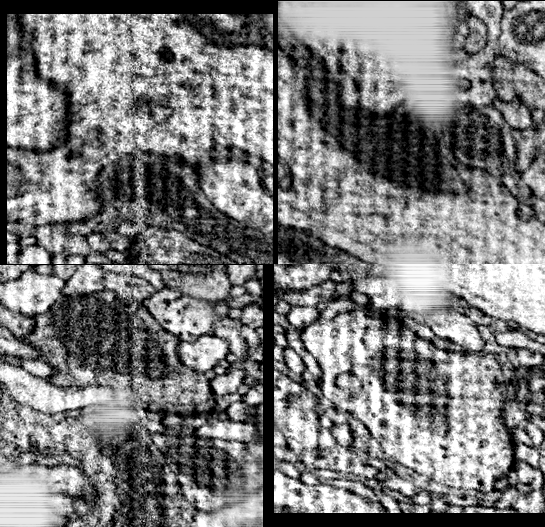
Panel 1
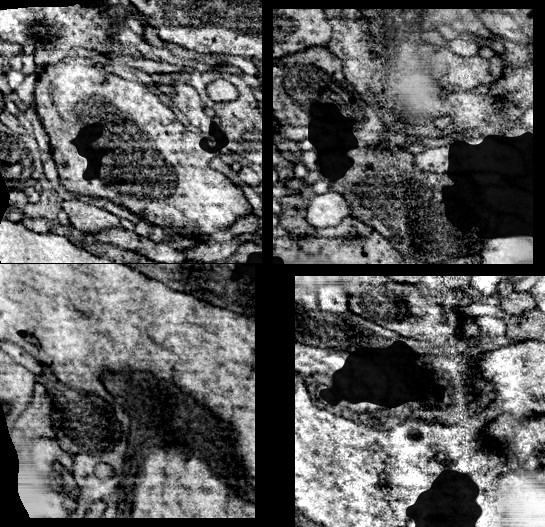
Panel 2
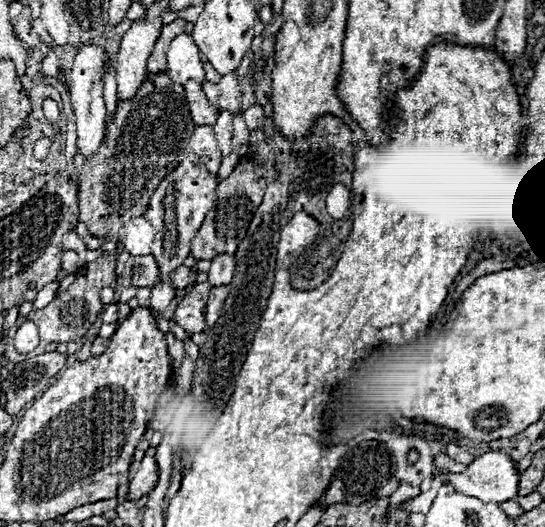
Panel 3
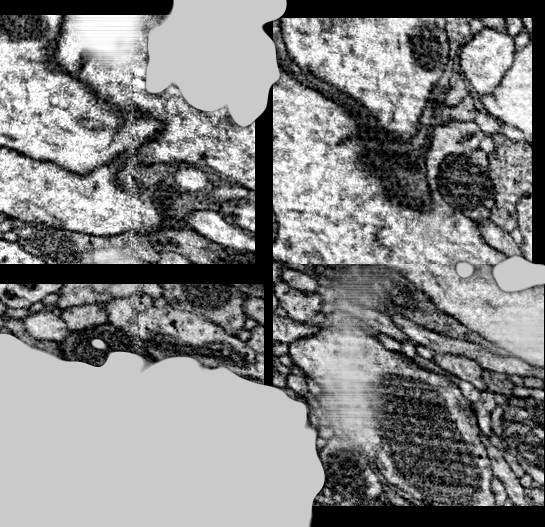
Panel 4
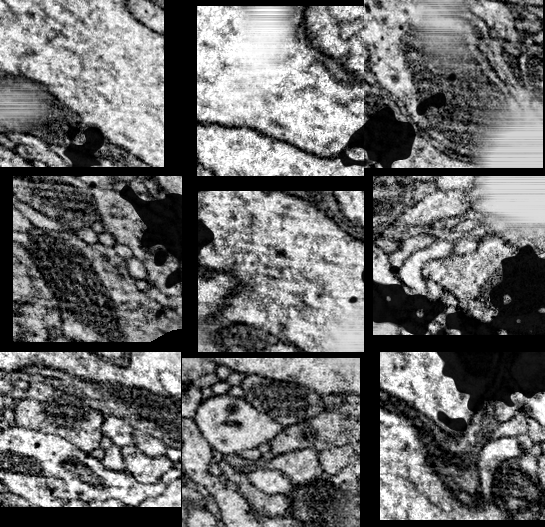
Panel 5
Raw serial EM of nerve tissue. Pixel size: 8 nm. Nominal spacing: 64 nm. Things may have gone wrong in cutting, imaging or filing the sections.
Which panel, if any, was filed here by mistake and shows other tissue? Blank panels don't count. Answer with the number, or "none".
none

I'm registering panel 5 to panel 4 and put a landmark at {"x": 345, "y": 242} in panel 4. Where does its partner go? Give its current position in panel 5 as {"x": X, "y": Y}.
{"x": 4, "y": 24}

